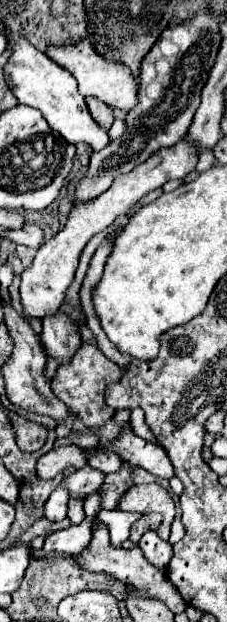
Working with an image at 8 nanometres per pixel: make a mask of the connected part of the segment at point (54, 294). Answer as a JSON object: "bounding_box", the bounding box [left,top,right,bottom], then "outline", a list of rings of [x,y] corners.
{"bounding_box":[20,141,198,321],"outline":[[[180,141],[174,147],[160,149],[158,155],[152,155],[148,161],[134,167],[128,175],[118,175],[114,179],[112,187],[106,193],[102,193],[100,197],[86,201],[86,203],[78,203],[76,207],[72,207],[64,229],[38,249],[32,265],[28,269],[24,269],[24,273],[22,273],[20,301],[22,301],[24,313],[38,321],[54,315],[64,301],[64,291],[68,289],[68,285],[74,279],[74,273],[76,273],[76,267],[80,261],[80,253],[86,247],[88,239],[94,237],[96,233],[100,233],[102,229],[106,229],[116,217],[126,215],[150,191],[160,189],[170,179],[184,179],[196,167],[196,161],[198,159],[196,159],[194,147],[186,141]]]}

